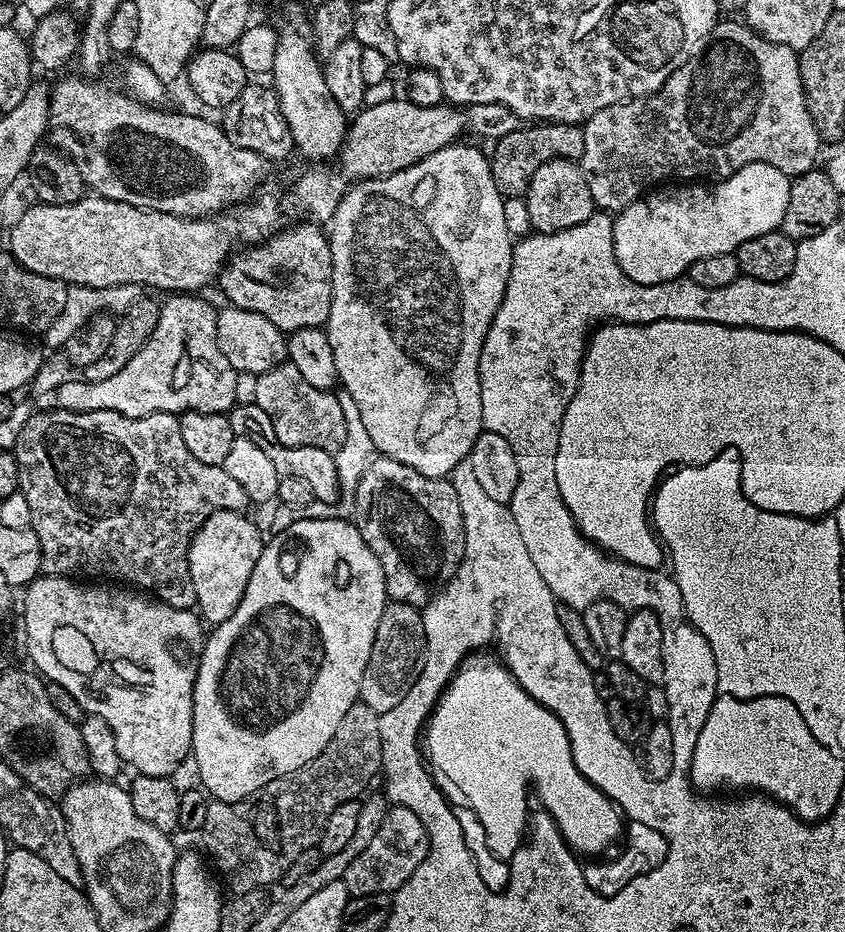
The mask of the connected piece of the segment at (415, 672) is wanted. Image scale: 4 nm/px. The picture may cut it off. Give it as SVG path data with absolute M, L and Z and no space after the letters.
M397 600L389 602L382 610L382 618L378 618L370 662L366 662L366 670L362 674L359 703L370 706L370 710L377 714L394 710L394 706L398 706L398 702L402 702L402 698L410 694L410 686L418 682L425 658L426 630L423 611L414 604Z

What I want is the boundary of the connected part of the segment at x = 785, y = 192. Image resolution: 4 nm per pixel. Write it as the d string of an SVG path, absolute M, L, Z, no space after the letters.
M754 162L750 166L742 166L742 170L724 180L684 182L679 186L664 186L649 191L643 198L615 213L612 222L612 253L622 274L639 284L661 284L681 279L688 268L698 262L698 258L733 254L738 246L742 246L742 242L750 242L750 238L758 238L758 234L777 231L786 214L786 205L790 203L791 185L792 180L782 174L782 170L766 166L766 162Z

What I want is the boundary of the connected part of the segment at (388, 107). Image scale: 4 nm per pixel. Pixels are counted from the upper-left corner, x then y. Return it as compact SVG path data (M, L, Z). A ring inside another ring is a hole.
M400 98L380 100L377 104L371 104L361 108L351 117L347 137L338 153L340 172L336 168L328 168L332 166L308 166L312 168L306 169L293 182L292 192L285 194L285 204L280 201L278 193L261 191L251 202L235 205L223 214L191 217L130 206L126 202L114 202L95 194L86 194L78 202L66 206L36 202L7 233L7 251L26 270L42 274L46 278L63 280L69 286L81 284L91 288L113 288L123 284L139 284L145 289L161 288L164 294L199 293L204 290L200 288L206 287L211 280L213 283L219 277L234 250L241 246L262 244L277 230L285 227L284 208L293 212L296 218L307 218L312 222L331 221L334 210L351 180L376 180L380 176L406 170L422 162L422 158L442 150L447 144L457 143L461 139L460 131L463 133L466 128L465 113L448 102L434 106L418 106L407 98Z

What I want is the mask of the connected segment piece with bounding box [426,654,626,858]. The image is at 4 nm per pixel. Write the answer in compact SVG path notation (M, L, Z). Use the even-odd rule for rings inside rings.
M484 654L465 656L426 721L426 756L431 767L444 768L452 780L460 772L460 788L468 796L480 798L476 776L480 776L480 784L484 776L504 780L512 778L504 776L508 764L514 764L514 770L520 766L524 781L540 795L543 811L552 816L569 849L581 857L588 856L584 858L607 853L604 851L621 839L626 828L620 809L580 773L559 718L521 688L495 655L480 655Z

